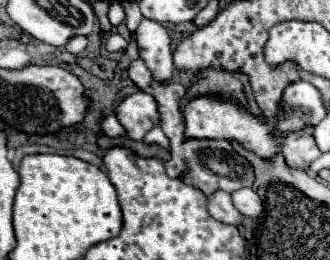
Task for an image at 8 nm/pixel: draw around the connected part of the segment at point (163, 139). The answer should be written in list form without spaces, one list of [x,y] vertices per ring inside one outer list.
[[[155,126],[152,130],[143,138],[143,142],[149,142],[149,144],[159,144],[163,148],[169,148],[169,142],[167,142],[167,136],[163,134],[160,126]]]

